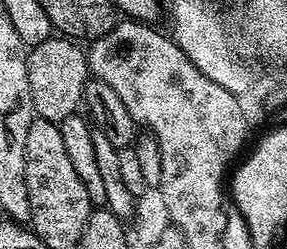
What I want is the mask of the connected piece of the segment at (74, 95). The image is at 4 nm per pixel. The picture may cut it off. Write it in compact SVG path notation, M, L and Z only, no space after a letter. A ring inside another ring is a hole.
M53 36L28 51L30 68L30 96L39 117L59 124L66 116L77 113L84 101L84 86L90 71L85 47L79 41Z

